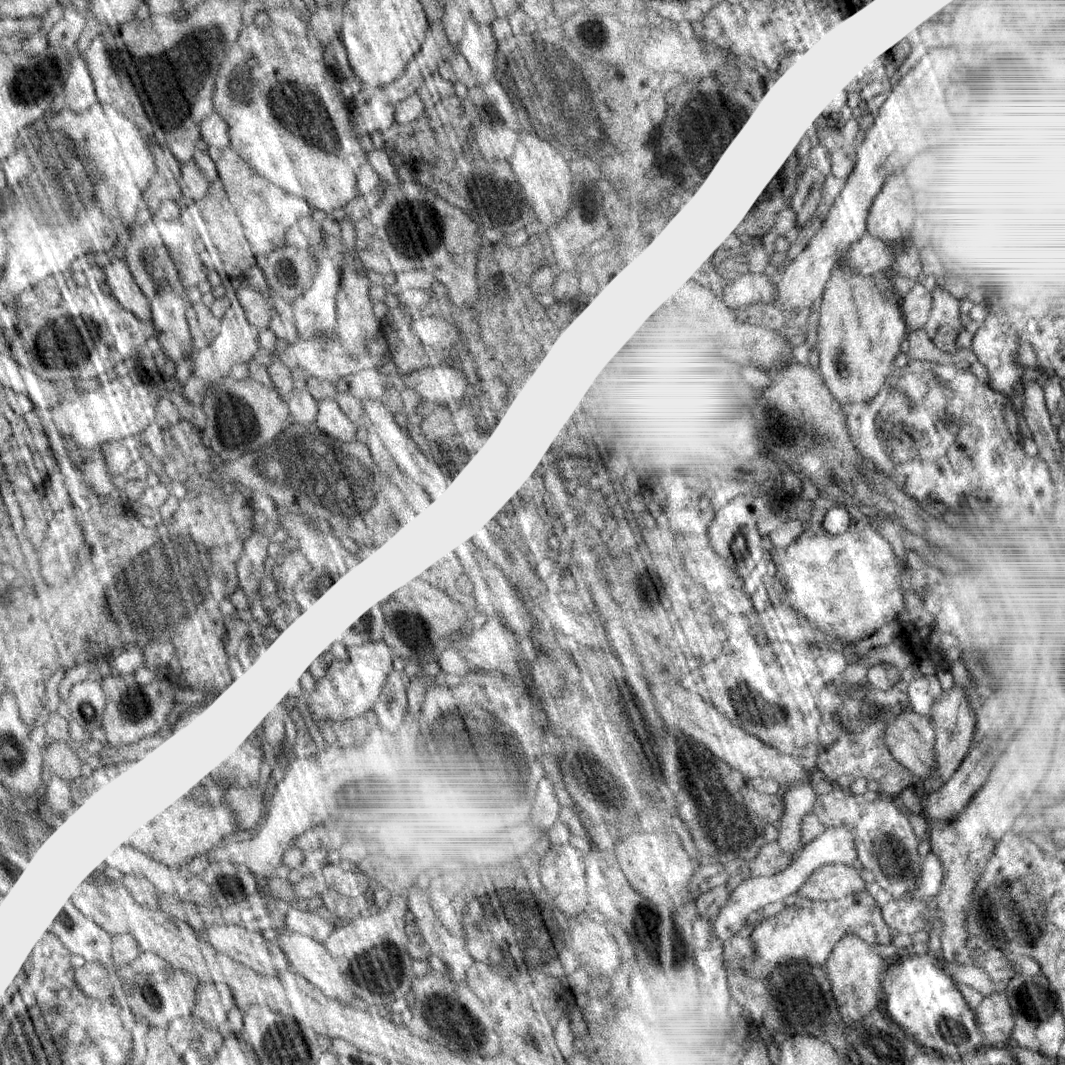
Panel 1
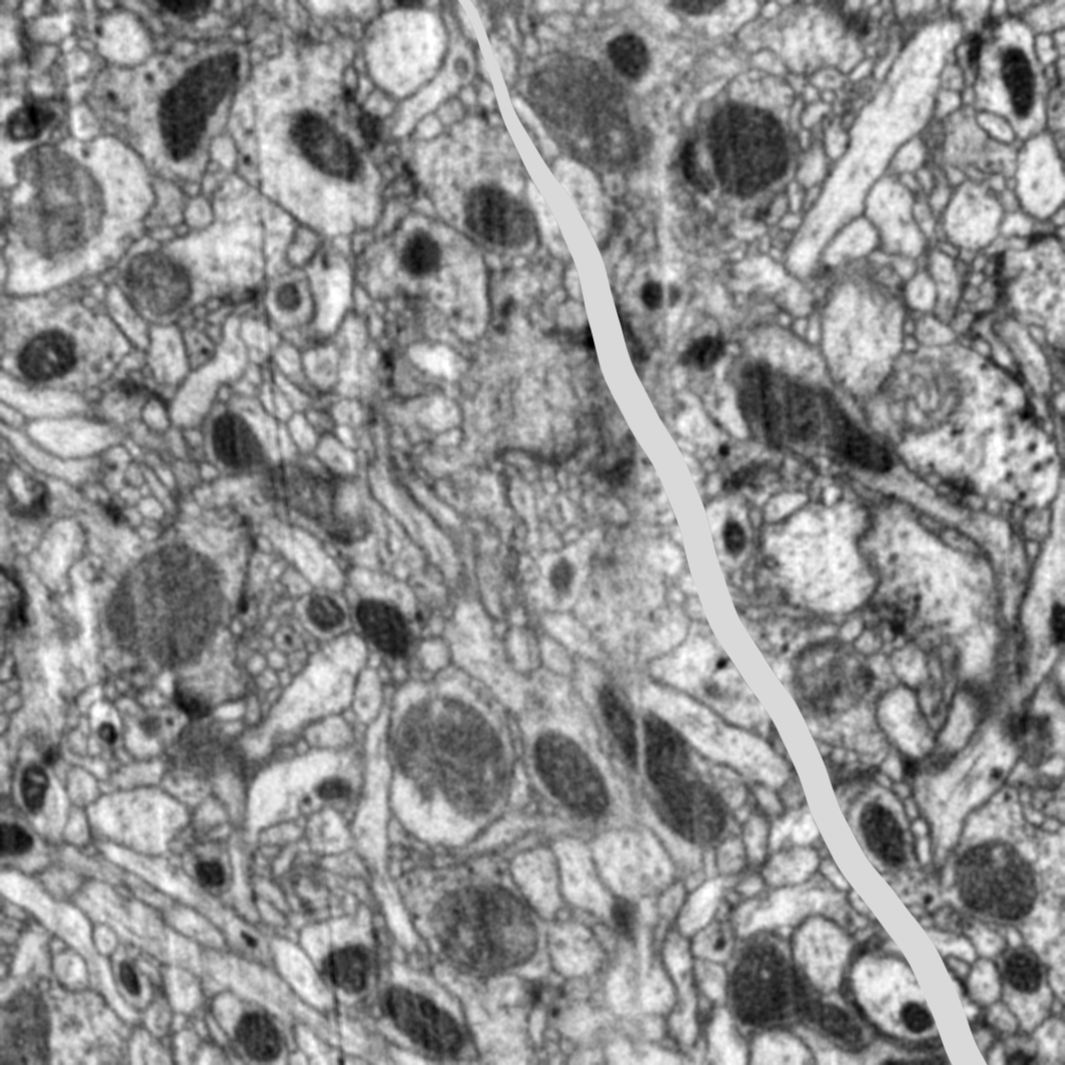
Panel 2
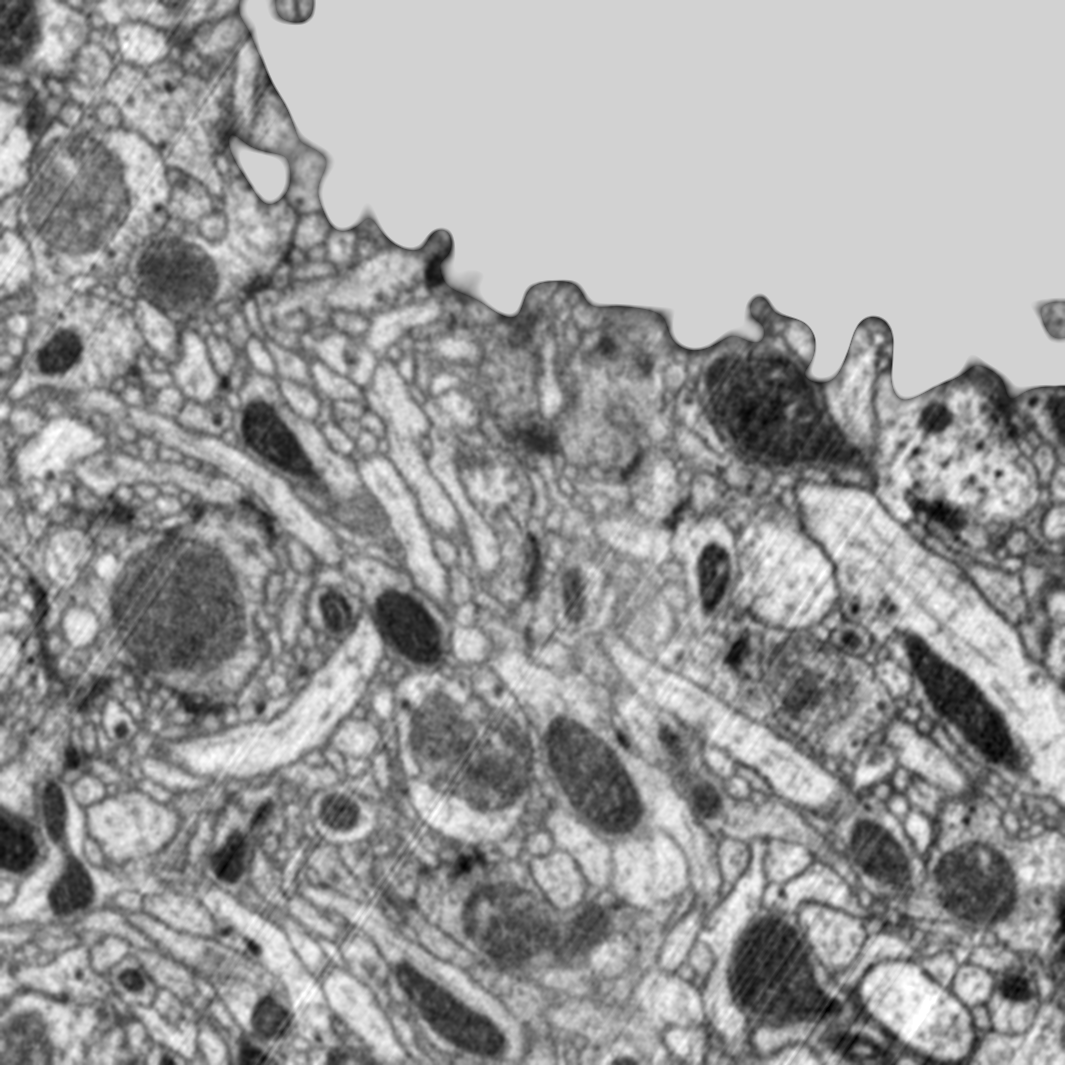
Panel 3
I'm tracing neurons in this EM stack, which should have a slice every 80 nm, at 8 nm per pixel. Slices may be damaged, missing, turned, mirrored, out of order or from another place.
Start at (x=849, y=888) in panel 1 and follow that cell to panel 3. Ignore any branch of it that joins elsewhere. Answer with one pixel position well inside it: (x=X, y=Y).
(x=785, y=860)

